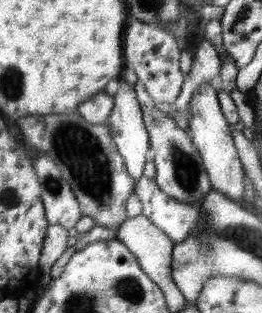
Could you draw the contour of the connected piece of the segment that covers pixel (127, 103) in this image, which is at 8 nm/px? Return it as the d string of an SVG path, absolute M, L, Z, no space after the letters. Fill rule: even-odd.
M123 77L119 81L119 90L112 96L114 107L106 126L135 184L148 161L150 140L134 88Z

